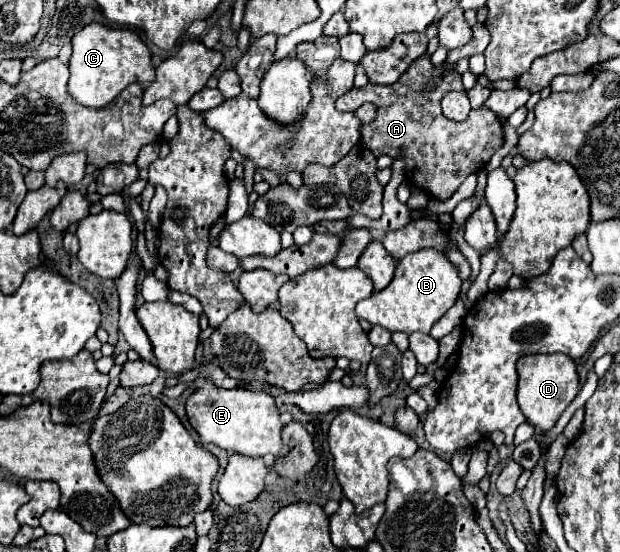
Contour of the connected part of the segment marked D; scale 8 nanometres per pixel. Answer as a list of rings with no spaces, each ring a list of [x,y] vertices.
[[[563,353],[523,355],[517,363],[517,371],[519,371],[517,401],[527,423],[535,425],[541,431],[551,429],[579,391],[579,373],[575,361]]]

